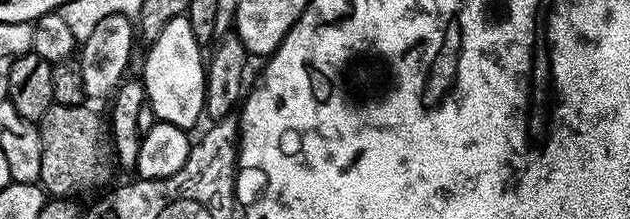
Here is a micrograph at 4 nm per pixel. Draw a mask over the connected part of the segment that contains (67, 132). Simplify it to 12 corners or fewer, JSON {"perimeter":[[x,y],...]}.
{"perimeter":[[53,102],[38,120],[49,196],[100,179],[106,123]]}

